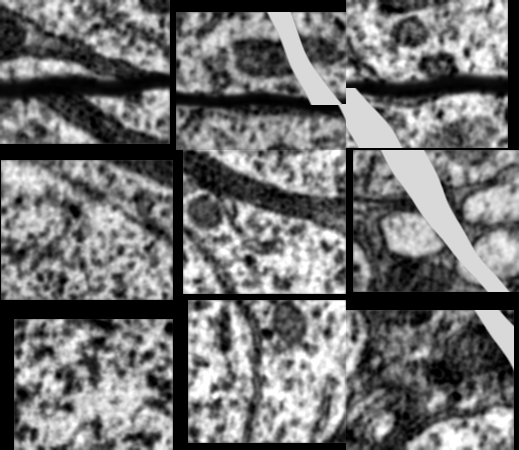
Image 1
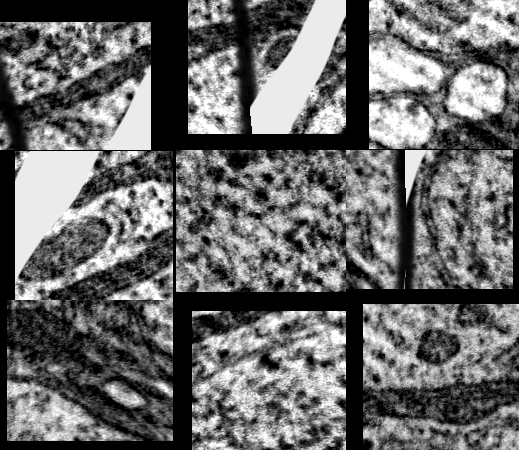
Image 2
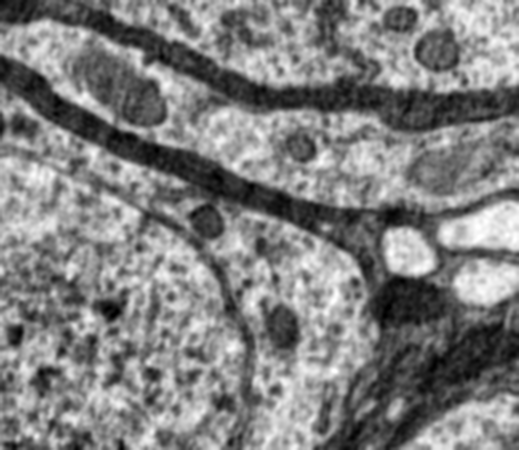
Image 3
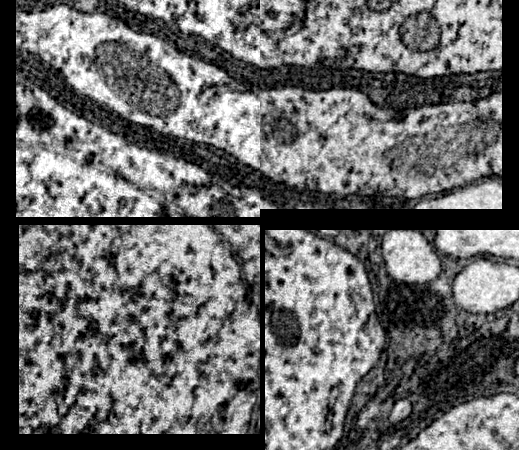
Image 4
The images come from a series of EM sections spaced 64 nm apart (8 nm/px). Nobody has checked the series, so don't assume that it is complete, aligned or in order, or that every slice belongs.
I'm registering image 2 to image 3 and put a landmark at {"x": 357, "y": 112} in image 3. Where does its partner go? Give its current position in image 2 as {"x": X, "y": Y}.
{"x": 518, "y": 401}

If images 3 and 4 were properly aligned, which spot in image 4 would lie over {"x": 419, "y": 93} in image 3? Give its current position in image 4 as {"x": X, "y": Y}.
{"x": 402, "y": 77}

